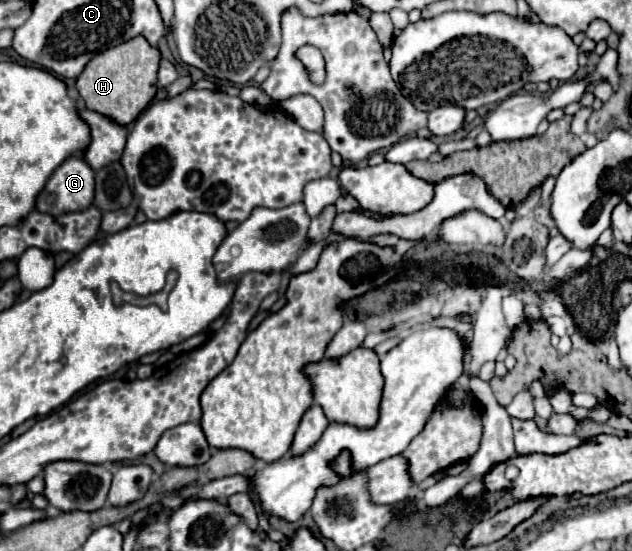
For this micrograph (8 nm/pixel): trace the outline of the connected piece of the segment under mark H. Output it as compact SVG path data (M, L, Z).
M135 36L135 40L127 40L123 44L117 44L115 48L107 48L107 52L97 54L81 72L75 86L89 110L105 114L115 122L127 126L155 98L159 60L161 60L159 48L147 44L143 36Z

